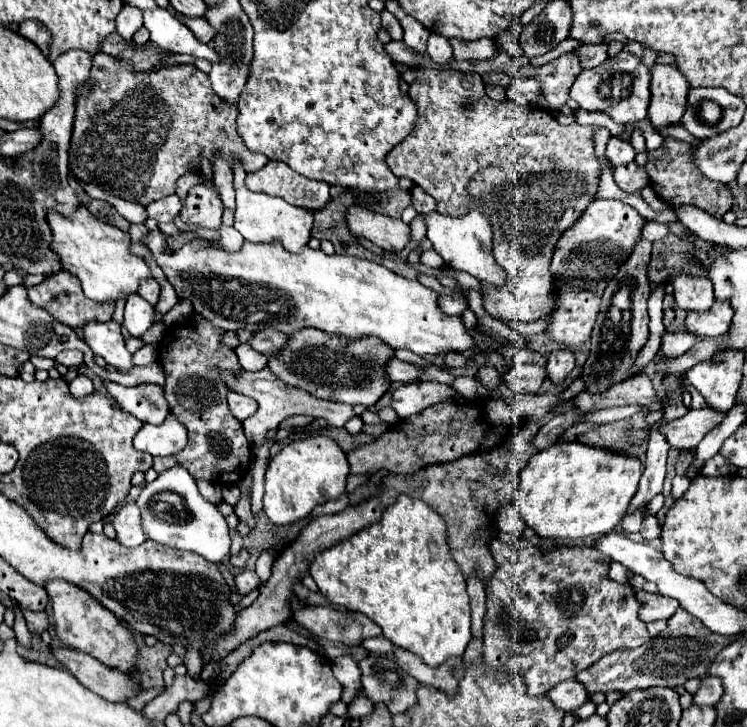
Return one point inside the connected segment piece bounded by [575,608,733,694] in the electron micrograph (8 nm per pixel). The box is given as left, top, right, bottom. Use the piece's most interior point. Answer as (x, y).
(684, 650)

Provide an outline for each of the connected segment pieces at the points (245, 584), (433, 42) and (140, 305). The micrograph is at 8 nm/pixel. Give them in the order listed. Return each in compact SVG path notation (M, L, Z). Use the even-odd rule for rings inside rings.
M243 570L241 574L235 576L235 588L237 588L237 594L239 596L245 596L249 594L251 590L257 590L259 588L259 578L255 572L251 570Z
M431 34L429 36L429 44L427 44L427 54L435 64L449 64L453 60L453 52L449 46L449 40L439 36L439 34Z
M129 294L125 302L123 326L129 330L131 336L139 338L151 324L153 324L153 306L139 294Z

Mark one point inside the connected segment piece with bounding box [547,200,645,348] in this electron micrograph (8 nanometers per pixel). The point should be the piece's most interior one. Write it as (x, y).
(588, 256)

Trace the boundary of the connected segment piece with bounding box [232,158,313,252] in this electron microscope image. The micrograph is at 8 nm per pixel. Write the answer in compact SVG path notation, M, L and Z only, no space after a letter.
M234 159L232 166L234 175L234 187L236 195L236 209L235 209L235 228L243 234L245 240L249 242L281 242L285 250L289 252L299 252L311 238L311 226L313 226L313 212L293 206L289 202L285 202L283 198L273 198L267 194L257 194L251 192L245 186L246 172L242 168L239 160Z

